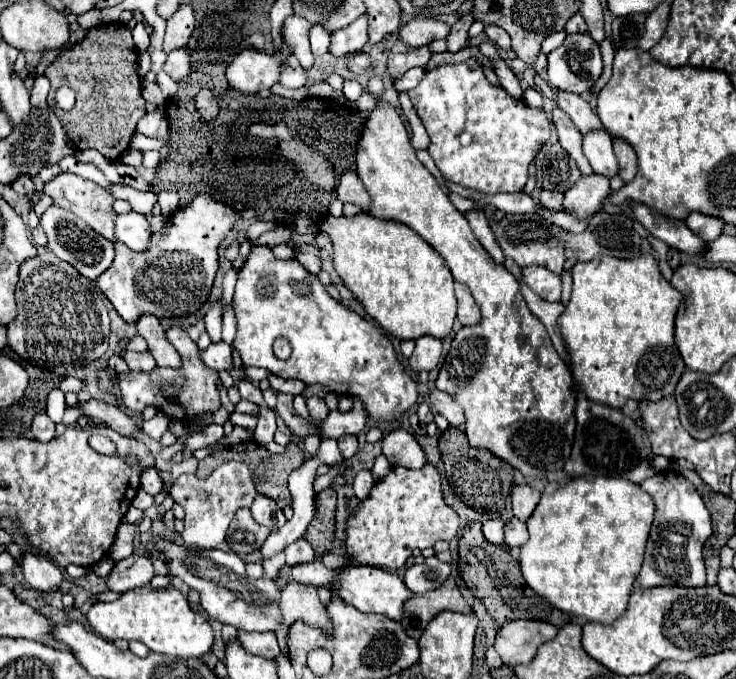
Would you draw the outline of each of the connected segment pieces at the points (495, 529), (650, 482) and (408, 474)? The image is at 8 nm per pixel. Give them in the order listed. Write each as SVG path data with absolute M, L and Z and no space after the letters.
M487 520L483 524L483 534L489 544L501 546L503 544L503 522L501 520Z
M665 470L641 482L641 488L655 500L655 520L651 526L643 568L635 580L635 588L653 586L703 586L703 544L713 532L709 510L705 508L699 492L679 472Z
M433 464L421 470L395 466L389 474L375 482L369 496L359 502L345 522L345 550L349 562L345 566L377 566L385 570L403 568L413 550L431 548L437 540L453 540L459 536L459 514L445 504L441 476Z

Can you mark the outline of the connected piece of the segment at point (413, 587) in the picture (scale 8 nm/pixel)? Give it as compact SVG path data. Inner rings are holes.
M429 556L421 564L407 568L405 584L413 594L427 594L427 590L441 586L441 582L445 582L449 574L451 574L449 564L441 562L437 556Z

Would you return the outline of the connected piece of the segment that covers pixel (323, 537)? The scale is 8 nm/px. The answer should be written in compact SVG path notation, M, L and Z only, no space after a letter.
M325 488L323 492L317 494L317 512L315 518L311 520L307 532L305 532L305 540L315 548L315 556L323 556L329 552L331 548L331 540L333 540L333 524L335 524L335 504L337 504L337 496L333 488Z

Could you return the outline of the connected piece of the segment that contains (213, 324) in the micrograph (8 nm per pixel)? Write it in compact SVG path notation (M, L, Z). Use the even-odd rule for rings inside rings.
M219 298L213 304L213 308L205 314L205 328L207 328L207 332L209 332L209 336L211 336L213 342L221 340L221 324L223 324L221 316L223 316L223 300Z

